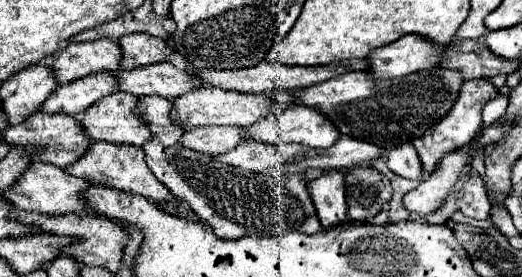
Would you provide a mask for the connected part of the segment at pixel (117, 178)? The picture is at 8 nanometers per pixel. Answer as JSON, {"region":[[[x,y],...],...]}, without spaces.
{"region":[[[93,141],[93,145],[89,147],[89,151],[73,165],[67,167],[67,173],[75,175],[75,177],[85,177],[91,179],[93,183],[101,183],[119,191],[127,191],[127,193],[135,193],[145,197],[147,201],[159,205],[159,203],[175,203],[177,199],[167,191],[167,187],[163,187],[159,183],[159,179],[155,179],[155,175],[151,173],[151,169],[145,165],[145,155],[141,147],[135,145],[127,145],[127,143],[107,143],[107,141]]]}

